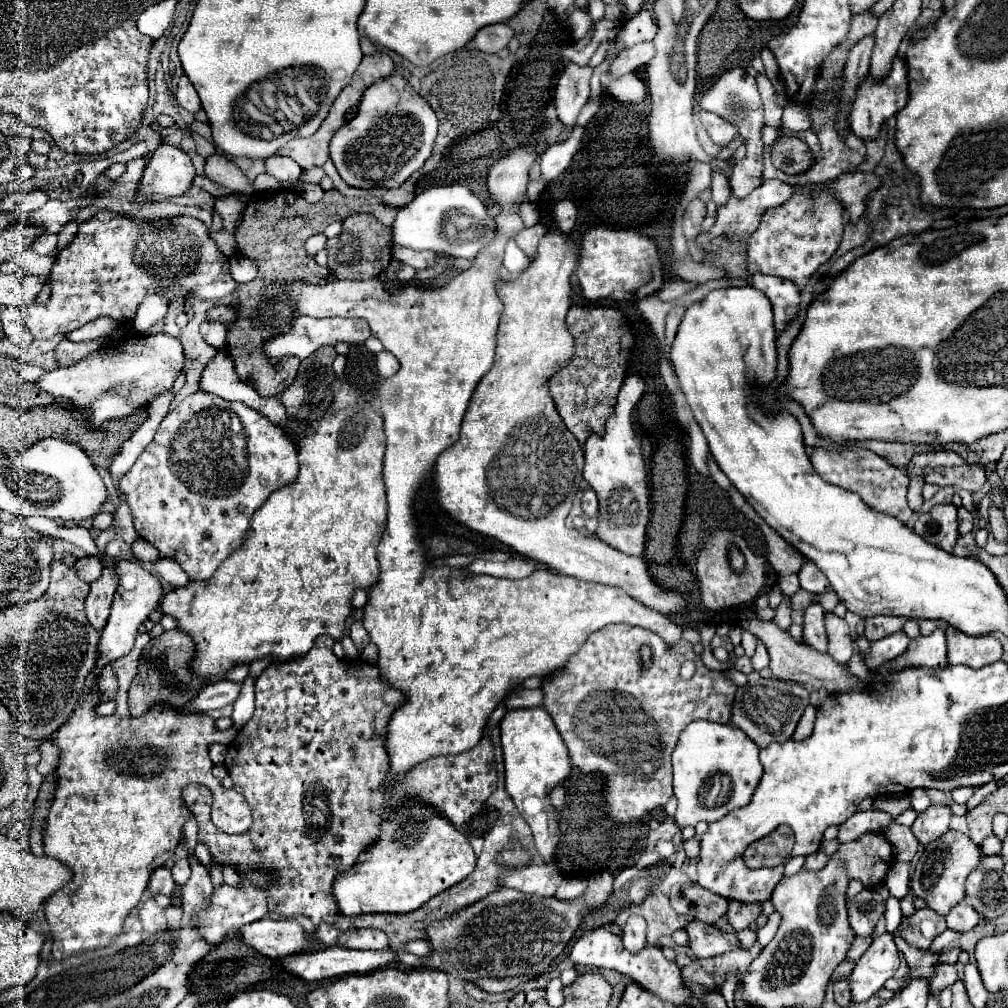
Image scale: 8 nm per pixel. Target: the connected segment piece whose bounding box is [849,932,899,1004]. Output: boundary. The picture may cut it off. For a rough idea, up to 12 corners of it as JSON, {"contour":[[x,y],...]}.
{"contour":[[893,936],[857,960],[851,1002],[869,1000],[899,968]]}

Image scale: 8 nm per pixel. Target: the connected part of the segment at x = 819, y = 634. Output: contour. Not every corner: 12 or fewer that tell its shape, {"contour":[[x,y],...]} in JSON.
{"contour":[[813,602],[805,610],[803,642],[827,652],[825,610]]}

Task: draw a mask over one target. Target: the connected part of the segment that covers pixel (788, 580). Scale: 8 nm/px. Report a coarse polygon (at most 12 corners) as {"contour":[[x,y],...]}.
{"contour":[[783,576],[779,588],[785,596],[793,596],[799,590],[797,576]]}

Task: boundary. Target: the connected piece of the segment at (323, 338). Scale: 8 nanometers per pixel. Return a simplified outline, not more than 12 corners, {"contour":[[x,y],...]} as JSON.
{"contour":[[299,316],[265,344],[271,358],[305,360],[322,346],[363,344],[363,318]]}

